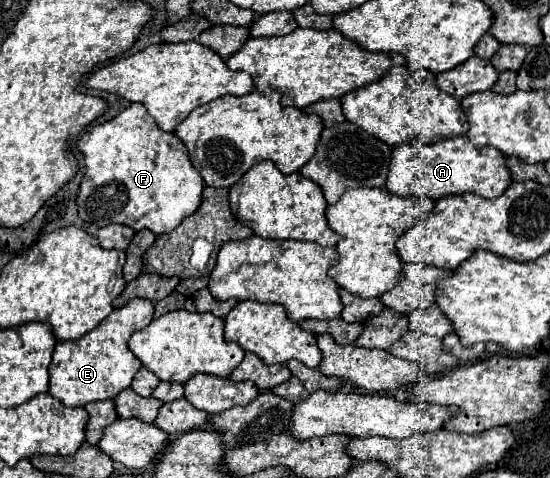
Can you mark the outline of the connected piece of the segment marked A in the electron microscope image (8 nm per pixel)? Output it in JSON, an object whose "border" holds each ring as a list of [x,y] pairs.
{"border":[[[450,136],[432,144],[422,144],[418,138],[412,138],[392,148],[392,164],[384,188],[398,196],[432,200],[462,192],[474,192],[482,198],[498,198],[510,182],[512,180],[504,166],[504,154],[494,148],[478,150],[466,136]]]}

